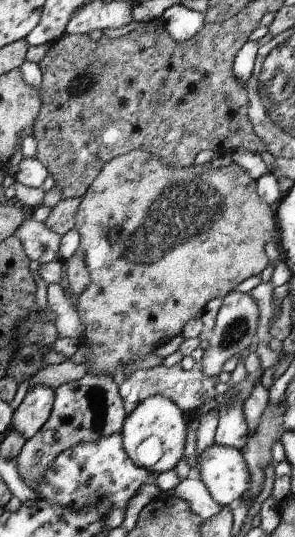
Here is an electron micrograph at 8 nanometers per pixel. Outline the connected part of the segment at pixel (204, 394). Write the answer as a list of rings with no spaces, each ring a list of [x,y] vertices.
[[[180,363],[171,367],[159,364],[148,370],[137,370],[119,381],[119,394],[123,401],[127,417],[133,409],[150,396],[161,395],[170,398],[184,413],[195,415],[200,406],[210,399],[215,399],[218,377],[208,377],[201,372],[199,366],[185,370]]]

